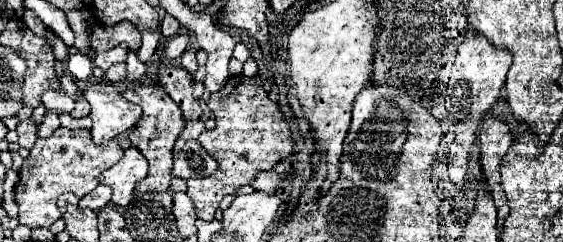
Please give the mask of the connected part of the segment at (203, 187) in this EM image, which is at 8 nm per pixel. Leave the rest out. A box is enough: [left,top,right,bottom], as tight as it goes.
[186,76,292,220]

